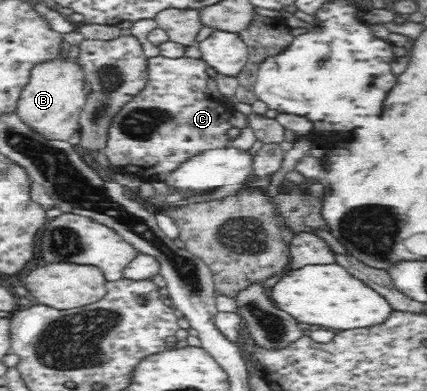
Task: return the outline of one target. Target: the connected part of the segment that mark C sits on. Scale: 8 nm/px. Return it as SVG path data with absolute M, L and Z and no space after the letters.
M159 55L146 60L145 86L119 109L107 129L107 140L102 151L112 166L119 166L123 172L131 172L133 166L139 168L159 166L159 172L173 172L188 158L204 150L231 146L232 140L227 132L232 127L228 119L234 107L215 101L205 93L209 82L207 67L201 59L185 56L165 58Z

